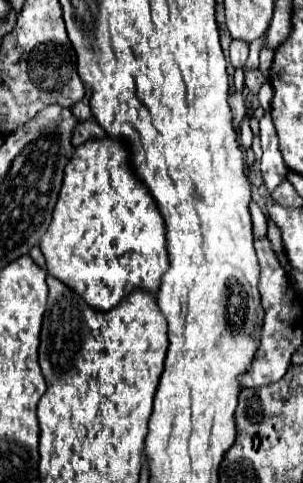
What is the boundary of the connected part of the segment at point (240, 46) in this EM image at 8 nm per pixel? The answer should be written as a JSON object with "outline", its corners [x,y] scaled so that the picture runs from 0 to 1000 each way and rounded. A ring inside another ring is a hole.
{"outline":[[[769,81],[769,85],[762,85],[762,97],[756,97],[762,135],[769,135],[769,139],[802,139],[802,130],[815,126],[815,114],[822,114],[822,93],[815,93],[809,85]]]}

